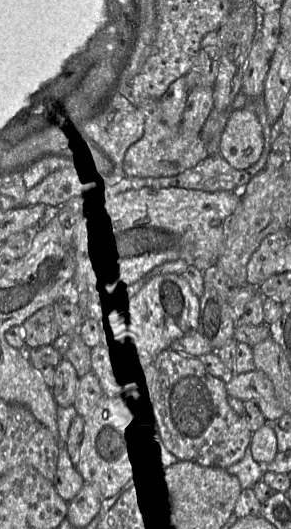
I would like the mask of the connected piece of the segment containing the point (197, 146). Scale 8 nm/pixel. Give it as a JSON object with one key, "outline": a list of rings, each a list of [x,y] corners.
{"outline":[[[148,99],[138,105],[144,117],[144,134],[126,151],[123,171],[127,177],[169,177],[196,167],[210,155],[200,135],[183,136],[180,128],[172,131],[162,120],[160,100]]]}

